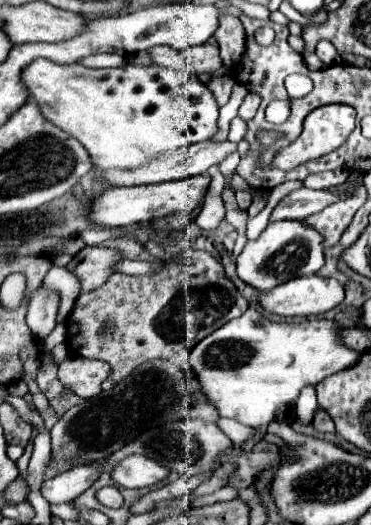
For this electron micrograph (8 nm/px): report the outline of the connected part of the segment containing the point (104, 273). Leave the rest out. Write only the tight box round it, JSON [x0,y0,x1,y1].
[67,246,124,290]

